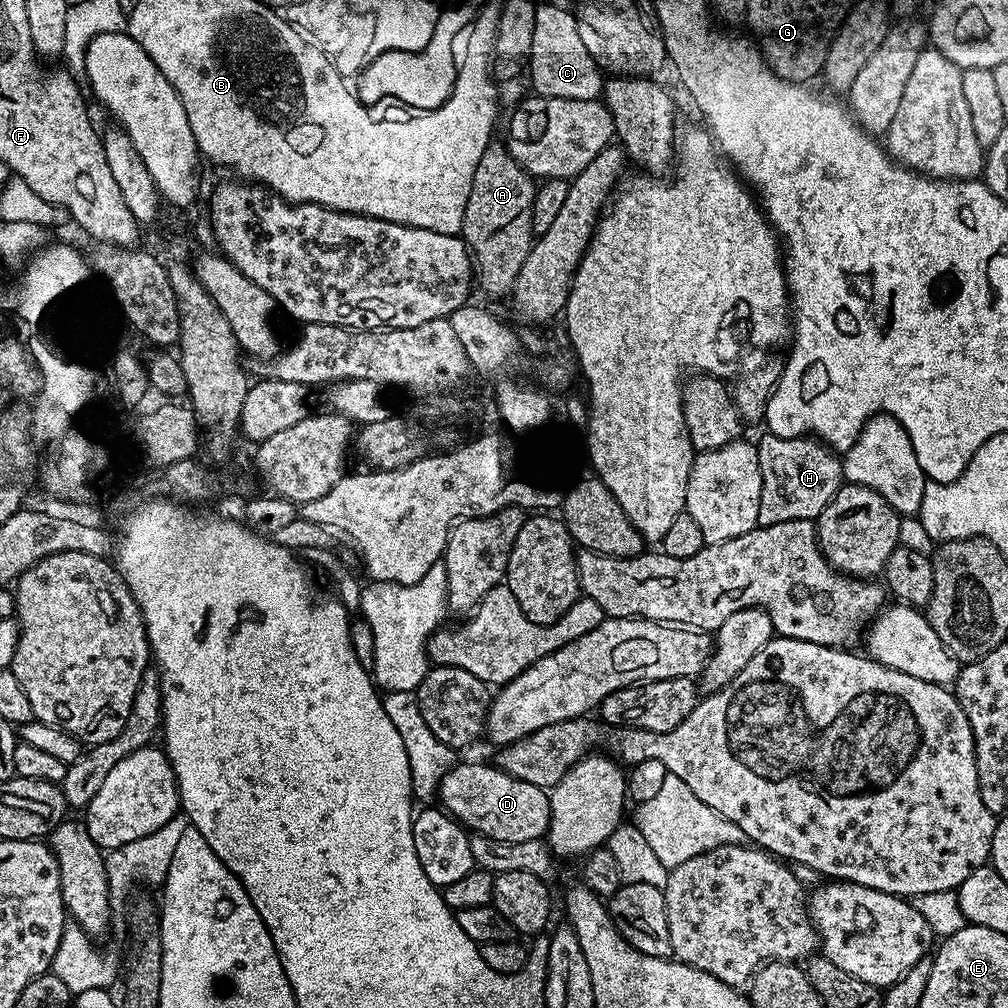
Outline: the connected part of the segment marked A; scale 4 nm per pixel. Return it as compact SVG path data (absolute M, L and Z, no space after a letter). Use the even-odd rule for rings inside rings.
M485 147L474 170L474 182L470 186L470 198L466 198L466 210L462 218L460 232L474 265L474 280L488 296L507 297L518 278L518 270L522 270L522 262L526 262L526 254L530 254L534 243L531 228L531 207L534 206L537 185L533 177L508 152L507 147Z

